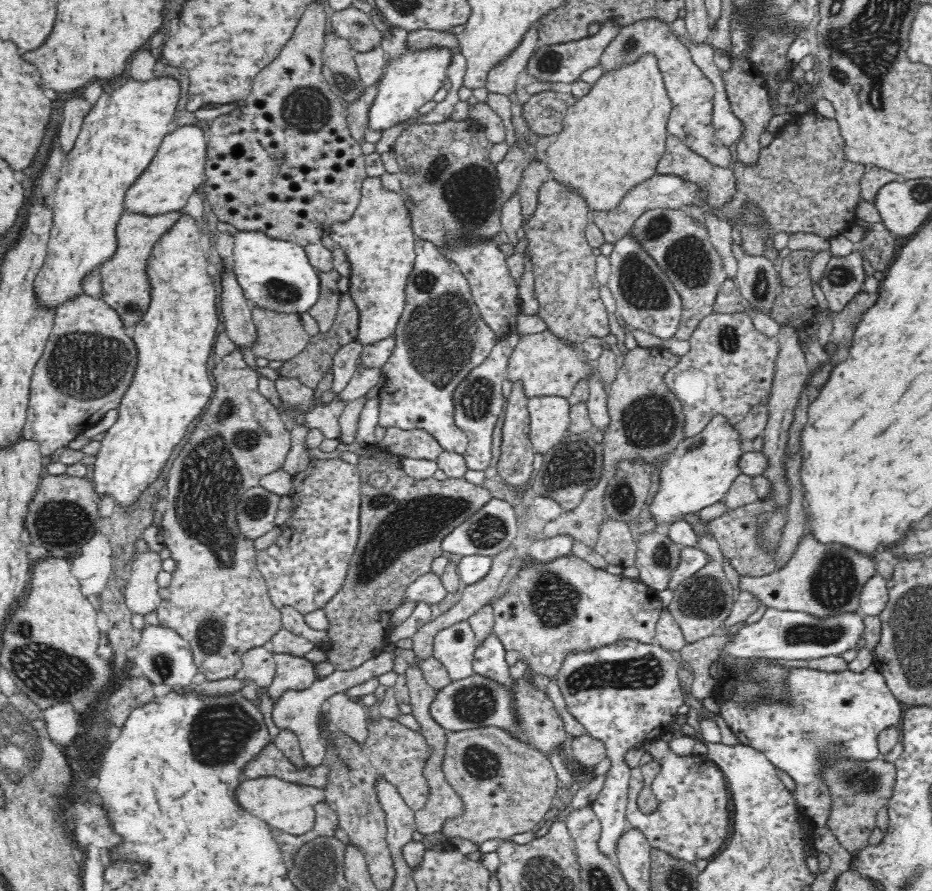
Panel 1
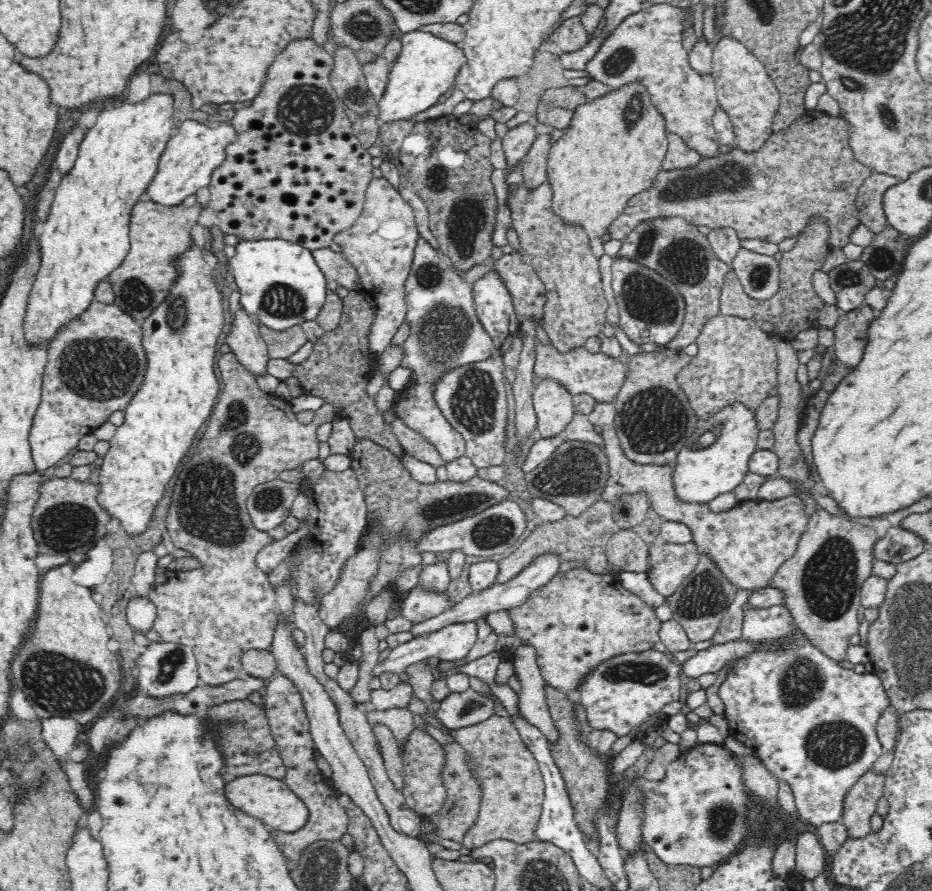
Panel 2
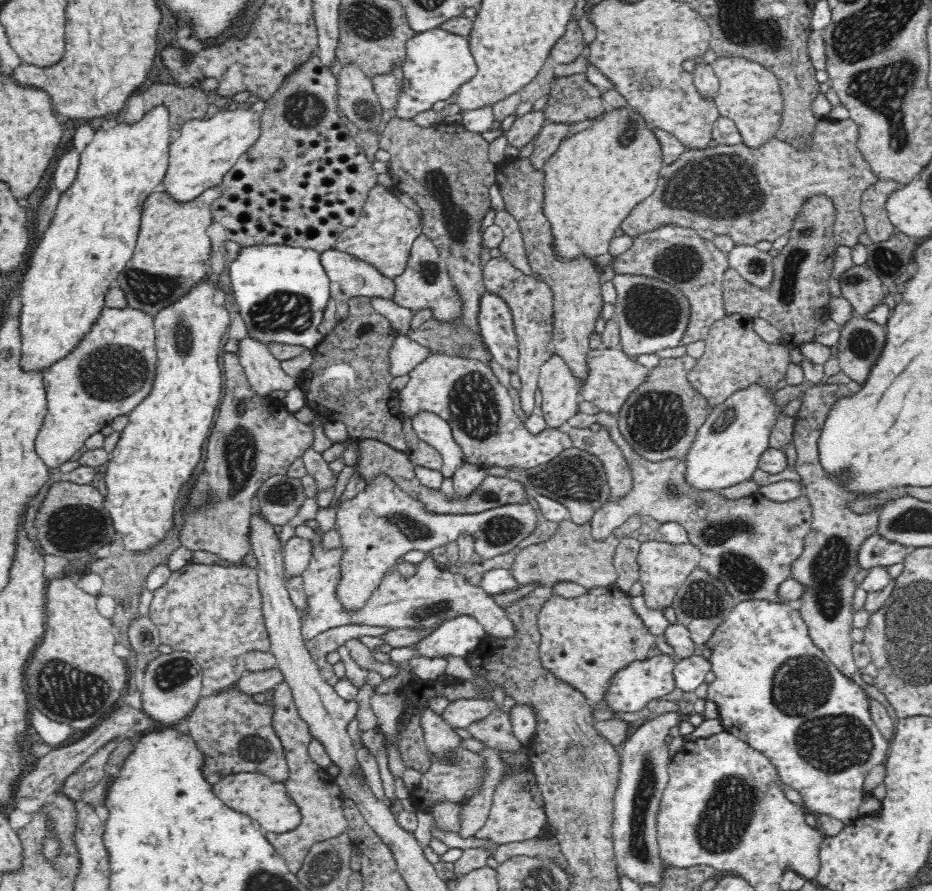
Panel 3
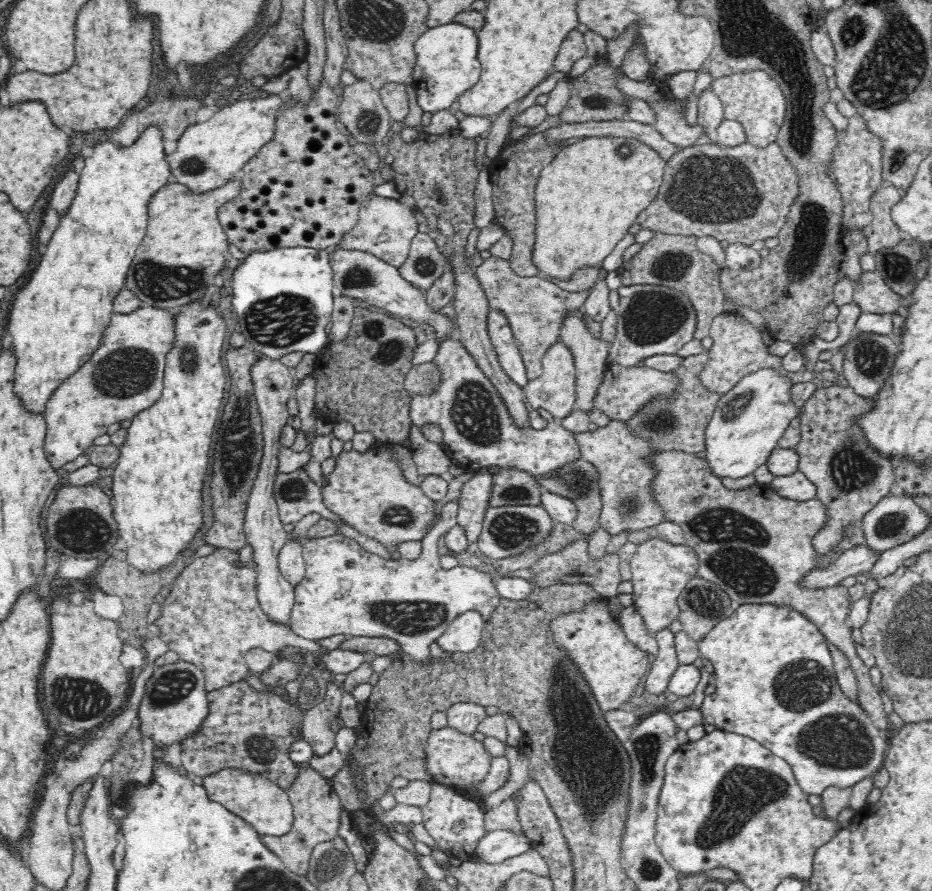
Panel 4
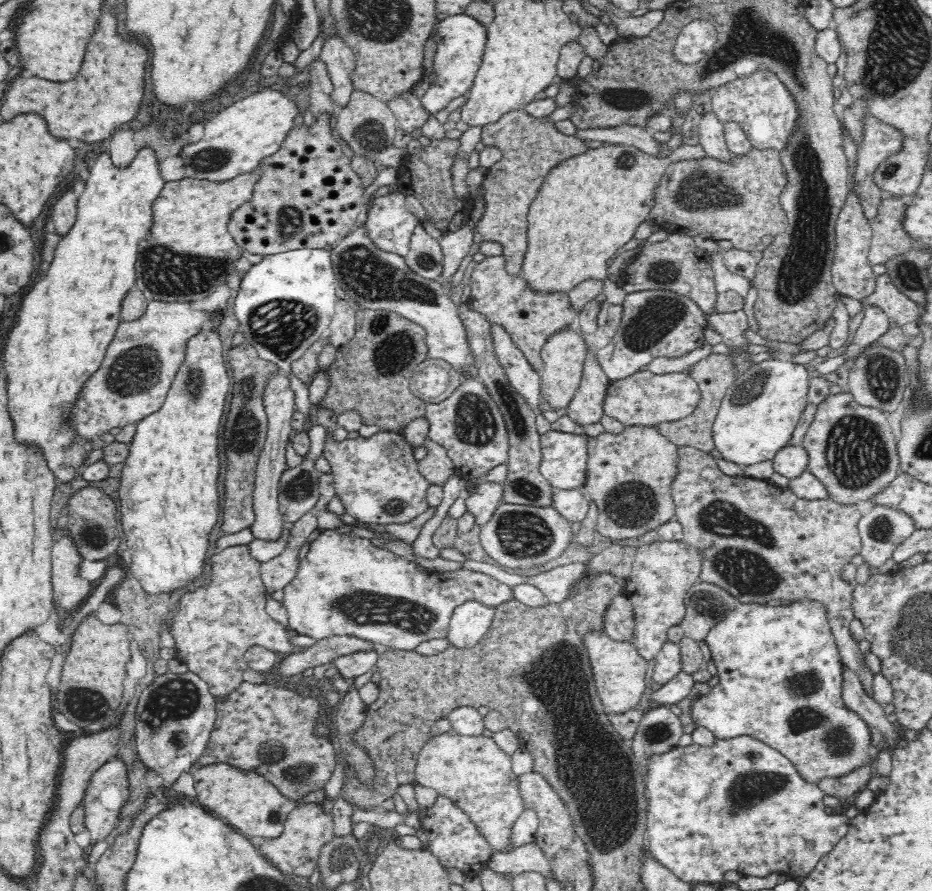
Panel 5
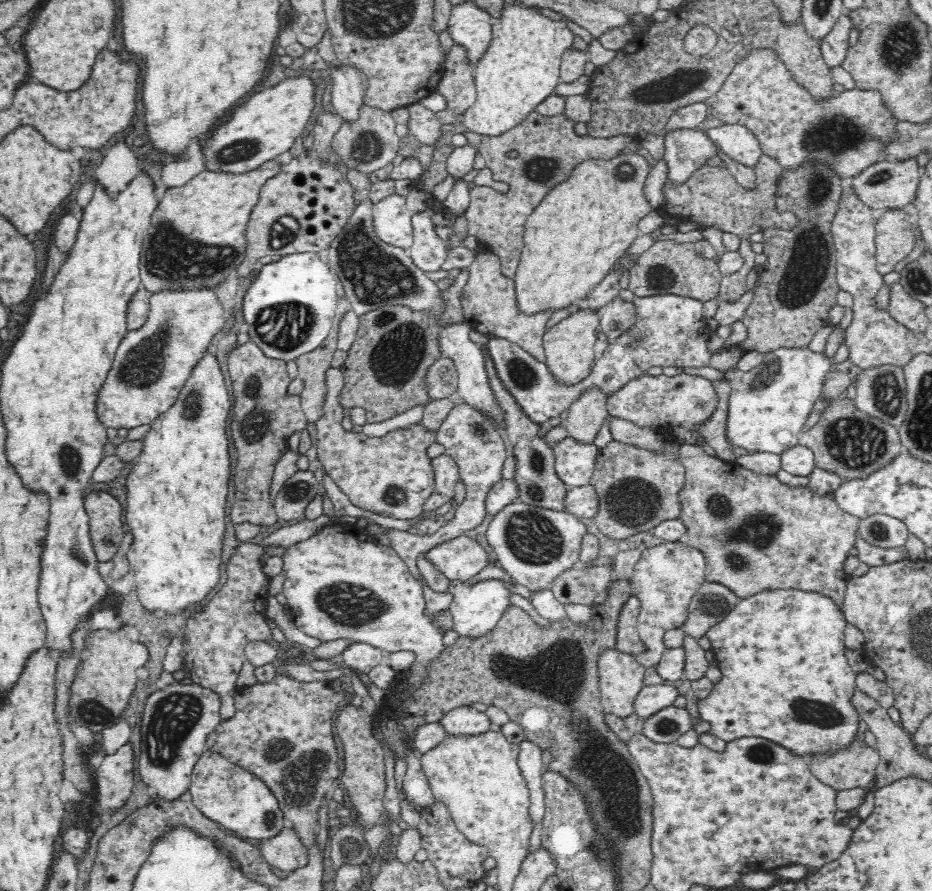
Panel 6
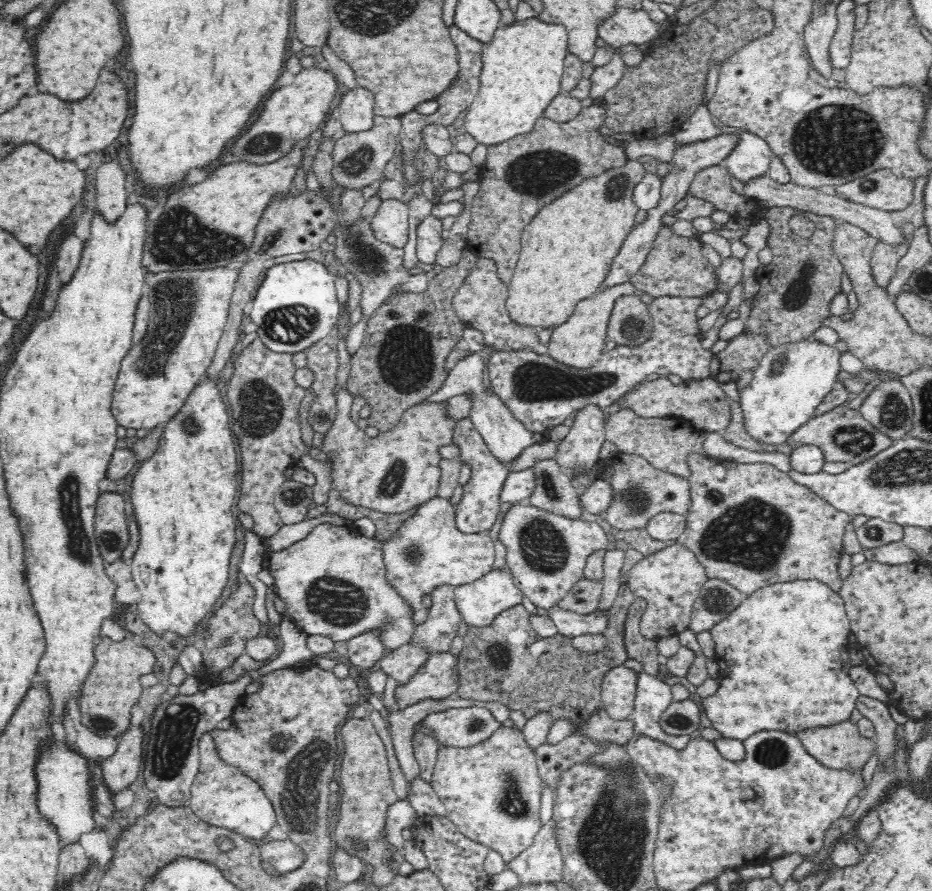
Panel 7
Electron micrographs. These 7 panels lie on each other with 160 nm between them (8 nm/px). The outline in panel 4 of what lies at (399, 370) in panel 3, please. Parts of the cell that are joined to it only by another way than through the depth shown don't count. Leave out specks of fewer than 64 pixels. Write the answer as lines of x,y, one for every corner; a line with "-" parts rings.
337,247
331,249
330,254
331,267
333,268
333,290
336,295
360,298
370,306
382,308
390,314
400,316
400,318
409,318
418,324
419,330
426,337
426,342
419,344
416,348
412,367
434,361
436,354
440,352
440,346
451,337
452,339
457,337
456,326
450,320
450,316
437,312
432,305
428,304
427,290
420,289
414,283
408,282
408,279
404,279
398,267
392,266
382,258
364,250

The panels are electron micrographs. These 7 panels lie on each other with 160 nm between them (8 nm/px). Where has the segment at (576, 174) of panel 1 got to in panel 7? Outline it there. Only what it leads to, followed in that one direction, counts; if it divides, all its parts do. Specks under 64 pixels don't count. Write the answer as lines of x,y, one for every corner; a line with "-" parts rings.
629,159
622,167
606,170
600,177
589,179
576,186
570,194
564,194
550,206
546,206
533,222
522,232
521,254
513,277
507,283
509,295
505,302
509,320
518,328
537,331
556,329
567,322
579,300
593,296
603,287
625,238
635,226
639,211
632,199
634,186
646,177
646,168
636,160

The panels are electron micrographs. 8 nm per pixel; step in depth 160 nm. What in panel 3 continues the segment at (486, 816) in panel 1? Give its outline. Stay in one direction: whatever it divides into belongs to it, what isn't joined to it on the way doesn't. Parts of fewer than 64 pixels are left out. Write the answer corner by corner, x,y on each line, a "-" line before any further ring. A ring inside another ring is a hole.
495,708
483,720
474,722
466,729
472,738
482,742
484,746
500,751
515,751
524,749
521,742
512,732
512,724
508,713
501,708
-
529,766
526,770
506,776
504,782
498,786
497,794
493,802
491,812
482,828
476,831
475,836
478,838
490,838
500,844
508,842
522,842
522,840
532,840
536,836
541,836
546,828
546,814
544,802
538,785
533,778
533,772

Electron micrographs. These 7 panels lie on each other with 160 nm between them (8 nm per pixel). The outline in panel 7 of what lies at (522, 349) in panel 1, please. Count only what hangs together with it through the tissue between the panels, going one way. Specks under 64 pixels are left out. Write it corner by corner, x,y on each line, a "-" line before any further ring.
711,376
700,380
684,380
676,386
666,377
659,377
652,381
643,381
635,390
628,392
618,402
618,408
632,407
636,414
644,417
682,417
694,428
705,433
724,431
732,420
732,400
722,391
719,382

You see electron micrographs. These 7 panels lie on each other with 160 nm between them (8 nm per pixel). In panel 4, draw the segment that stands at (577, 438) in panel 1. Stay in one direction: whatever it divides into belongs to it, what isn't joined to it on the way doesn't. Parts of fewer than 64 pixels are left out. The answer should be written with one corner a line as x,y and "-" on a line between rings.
580,461
550,474
536,476
544,490
562,494
578,505
578,516
572,526
580,534
593,534
599,526
601,498
597,483
598,473
590,463

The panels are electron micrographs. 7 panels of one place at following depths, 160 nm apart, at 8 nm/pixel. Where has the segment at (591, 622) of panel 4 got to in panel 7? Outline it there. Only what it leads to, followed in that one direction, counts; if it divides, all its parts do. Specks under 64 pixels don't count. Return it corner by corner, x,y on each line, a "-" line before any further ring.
624,666
609,671
602,683
604,711
616,720
628,719
636,707
638,676

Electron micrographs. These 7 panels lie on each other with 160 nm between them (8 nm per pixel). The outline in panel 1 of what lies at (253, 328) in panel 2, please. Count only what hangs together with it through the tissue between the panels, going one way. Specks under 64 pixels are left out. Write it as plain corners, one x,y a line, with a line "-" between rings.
232,269
222,272
221,311
224,330
229,340
242,350
253,350
258,342
258,329
254,325
252,306
244,298

